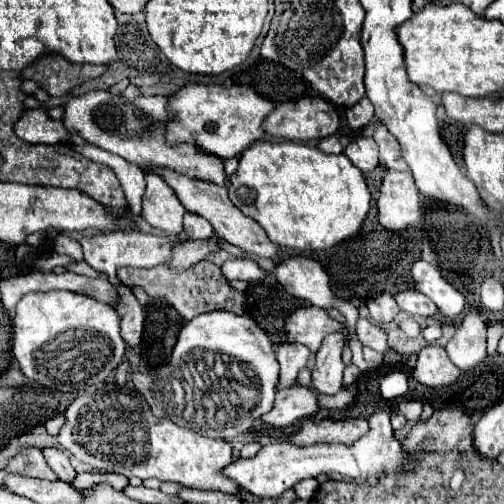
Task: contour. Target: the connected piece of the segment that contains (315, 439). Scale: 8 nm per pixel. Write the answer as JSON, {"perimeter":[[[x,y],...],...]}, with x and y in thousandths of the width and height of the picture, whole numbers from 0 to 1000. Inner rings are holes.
{"perimeter":[[[688,829],[688,833],[673,833],[673,837],[641,833],[637,841],[605,837],[589,861],[573,867],[573,879],[589,881],[589,885],[633,879],[696,885],[728,857],[732,857],[732,837],[720,829],[704,829],[704,833]]]}

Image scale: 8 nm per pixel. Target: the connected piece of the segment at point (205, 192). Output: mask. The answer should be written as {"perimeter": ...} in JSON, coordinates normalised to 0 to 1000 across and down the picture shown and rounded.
{"perimeter":[[[296,329],[296,337],[288,341],[300,341],[300,345],[312,345],[319,349],[339,373],[343,381],[351,385],[355,401],[367,409],[371,421],[383,421],[383,425],[395,425],[403,433],[411,433],[423,452],[427,452],[427,464],[442,476],[450,476],[454,484],[462,488],[474,488],[478,496],[486,500],[498,500],[498,504],[510,504],[510,508],[526,508],[526,512],[542,512],[554,496],[550,484],[542,484],[526,456],[494,429],[486,429],[450,389],[450,373],[446,369],[431,369],[431,365],[419,365],[419,361],[407,361],[407,357],[395,357],[395,353],[367,353],[363,345],[351,345],[343,337],[319,337],[315,329]]]}

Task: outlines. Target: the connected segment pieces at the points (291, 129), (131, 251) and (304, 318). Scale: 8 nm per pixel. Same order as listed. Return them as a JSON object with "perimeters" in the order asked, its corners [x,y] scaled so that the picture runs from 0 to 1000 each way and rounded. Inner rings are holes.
{"perimeters":[[[[605,190],[597,198],[581,202],[558,202],[542,214],[542,222],[526,234],[526,266],[542,274],[565,274],[565,278],[585,278],[585,282],[609,282],[609,278],[633,278],[653,266],[661,266],[673,250],[673,226],[665,210],[653,198],[629,194],[629,190]]],[[[216,460],[216,464],[185,464],[185,468],[161,472],[169,520],[196,540],[212,540],[216,558],[230,569],[242,565],[230,550],[230,536],[236,528],[304,532],[304,528],[327,524],[331,516],[339,516],[347,484],[351,476],[343,472],[304,468],[304,464],[284,464],[284,460]]],[[[609,607],[609,611],[585,615],[573,627],[565,651],[573,663],[573,679],[597,679],[617,698],[629,698],[637,690],[637,679],[649,663],[677,659],[685,667],[685,679],[692,679],[692,671],[696,671],[685,643],[673,643],[669,635],[653,631],[649,619],[629,607]]]]}

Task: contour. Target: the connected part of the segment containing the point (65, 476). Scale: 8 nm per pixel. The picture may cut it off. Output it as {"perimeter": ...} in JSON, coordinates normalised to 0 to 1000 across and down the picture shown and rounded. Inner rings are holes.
{"perimeter":[[[93,885],[85,889],[85,905],[93,913],[93,921],[101,925],[101,933],[121,948],[123,954],[139,958],[145,952],[145,944],[151,944],[141,917],[137,917],[137,905],[117,893],[117,889],[105,889],[105,885]]]}

